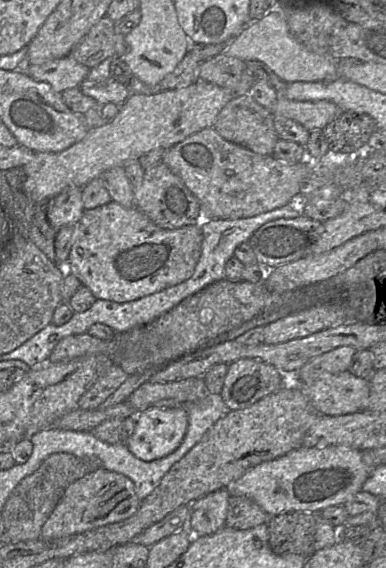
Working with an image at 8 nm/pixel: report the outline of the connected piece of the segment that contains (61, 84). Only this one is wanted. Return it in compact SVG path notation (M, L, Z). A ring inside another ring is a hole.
M66 56L41 65L24 64L20 71L25 71L35 81L47 82L54 91L62 93L81 86L90 68L78 63L71 56Z

